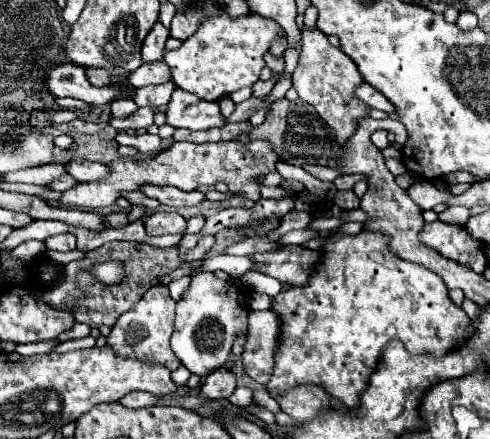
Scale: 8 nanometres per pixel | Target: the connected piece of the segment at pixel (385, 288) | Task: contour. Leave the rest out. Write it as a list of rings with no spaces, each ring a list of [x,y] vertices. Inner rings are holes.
[[[372,231],[336,235],[322,247],[322,255],[322,261],[306,287],[288,287],[274,297],[272,311],[280,315],[282,337],[276,353],[274,375],[266,383],[270,393],[282,395],[298,385],[318,385],[324,387],[328,395],[342,401],[346,409],[356,411],[360,397],[368,387],[368,379],[378,369],[378,359],[390,343],[386,339],[388,327],[396,329],[398,341],[410,351],[410,355],[430,355],[436,359],[450,355],[474,335],[472,321],[452,303],[444,281],[426,267],[392,255],[388,251],[386,235]]]

